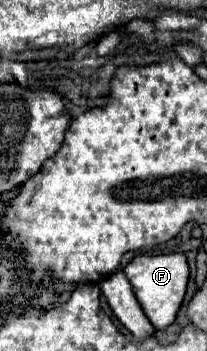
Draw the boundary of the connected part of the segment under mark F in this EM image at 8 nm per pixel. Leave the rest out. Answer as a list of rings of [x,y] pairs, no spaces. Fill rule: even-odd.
[[[140,254],[124,268],[124,274],[130,278],[130,282],[134,286],[134,294],[138,298],[144,314],[150,318],[152,326],[156,330],[164,330],[170,324],[174,324],[176,314],[182,306],[186,286],[188,286],[188,276],[190,276],[186,256],[184,254],[158,254],[158,256]]]

